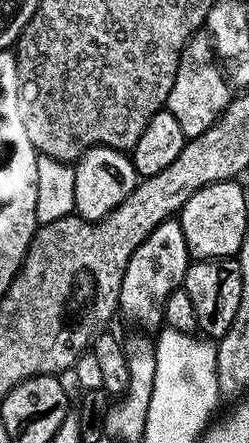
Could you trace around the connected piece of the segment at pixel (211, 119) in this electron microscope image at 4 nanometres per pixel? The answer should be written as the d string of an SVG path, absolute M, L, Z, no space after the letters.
M195 35L182 55L182 62L176 71L176 83L170 92L168 112L176 115L180 127L187 138L198 137L208 131L215 121L221 117L228 107L232 96L231 86L228 84L210 44L209 36Z

